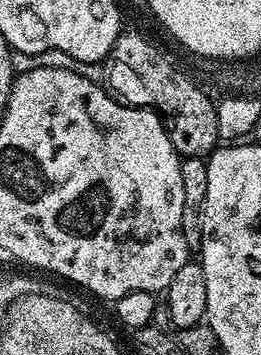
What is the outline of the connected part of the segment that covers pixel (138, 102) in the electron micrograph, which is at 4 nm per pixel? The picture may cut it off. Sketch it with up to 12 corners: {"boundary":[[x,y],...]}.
{"boundary":[[141,35],[117,38],[108,86],[156,111],[178,155],[217,150],[214,100]]}

